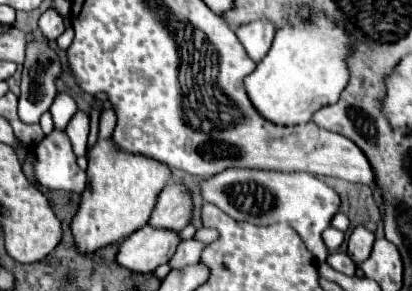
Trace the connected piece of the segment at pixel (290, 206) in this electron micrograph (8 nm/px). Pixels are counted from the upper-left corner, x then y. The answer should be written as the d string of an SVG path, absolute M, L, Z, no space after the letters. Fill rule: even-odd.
M229 169L213 179L201 183L201 193L207 203L217 205L221 211L237 221L249 221L253 225L291 225L305 241L311 255L323 263L327 259L327 247L321 233L331 225L333 215L339 211L339 195L321 179L311 173L279 173L257 169Z

